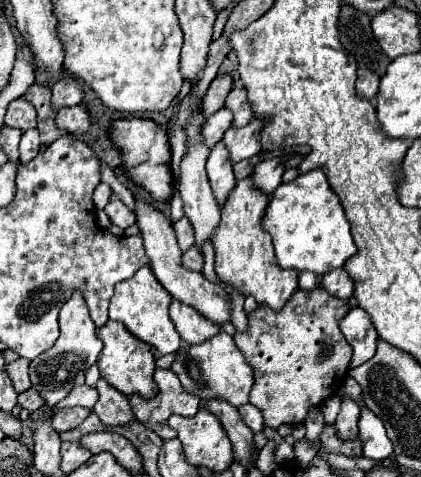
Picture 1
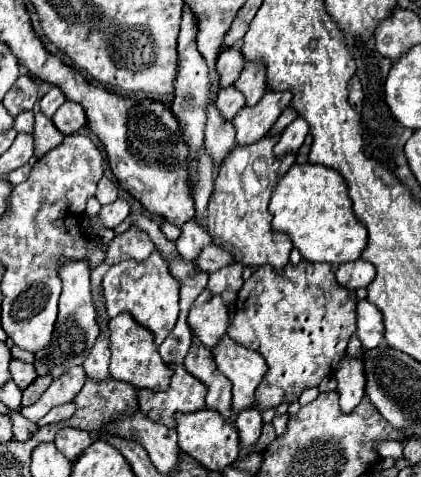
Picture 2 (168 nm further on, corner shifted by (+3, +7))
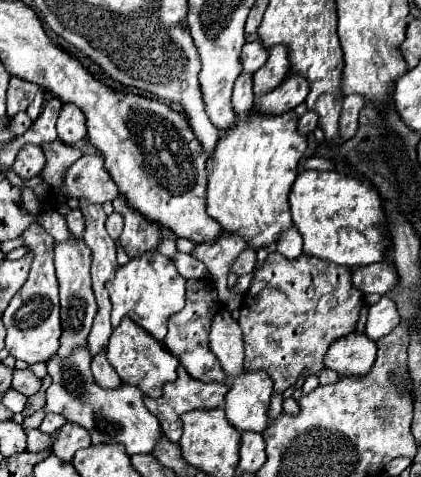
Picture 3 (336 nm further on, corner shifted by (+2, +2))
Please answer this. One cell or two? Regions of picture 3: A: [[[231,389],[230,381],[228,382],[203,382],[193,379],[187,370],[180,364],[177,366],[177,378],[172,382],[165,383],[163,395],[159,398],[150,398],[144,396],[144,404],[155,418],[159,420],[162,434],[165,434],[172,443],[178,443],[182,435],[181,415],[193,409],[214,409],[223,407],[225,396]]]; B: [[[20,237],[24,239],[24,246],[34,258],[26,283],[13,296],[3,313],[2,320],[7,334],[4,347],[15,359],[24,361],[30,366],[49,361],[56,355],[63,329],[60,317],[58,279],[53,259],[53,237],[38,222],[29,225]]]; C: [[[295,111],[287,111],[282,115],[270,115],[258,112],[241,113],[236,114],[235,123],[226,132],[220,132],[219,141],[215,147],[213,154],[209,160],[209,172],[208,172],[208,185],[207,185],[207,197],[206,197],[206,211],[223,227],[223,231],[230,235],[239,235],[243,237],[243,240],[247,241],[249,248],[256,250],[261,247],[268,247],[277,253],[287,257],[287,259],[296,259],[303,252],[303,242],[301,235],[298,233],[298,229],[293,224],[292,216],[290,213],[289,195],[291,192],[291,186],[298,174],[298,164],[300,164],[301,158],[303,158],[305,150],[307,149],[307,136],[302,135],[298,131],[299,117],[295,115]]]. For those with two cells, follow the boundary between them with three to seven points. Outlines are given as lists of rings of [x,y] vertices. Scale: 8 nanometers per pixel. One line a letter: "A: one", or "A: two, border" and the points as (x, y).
A: one
B: one
C: two, border (292, 224), (280, 234), (271, 248)

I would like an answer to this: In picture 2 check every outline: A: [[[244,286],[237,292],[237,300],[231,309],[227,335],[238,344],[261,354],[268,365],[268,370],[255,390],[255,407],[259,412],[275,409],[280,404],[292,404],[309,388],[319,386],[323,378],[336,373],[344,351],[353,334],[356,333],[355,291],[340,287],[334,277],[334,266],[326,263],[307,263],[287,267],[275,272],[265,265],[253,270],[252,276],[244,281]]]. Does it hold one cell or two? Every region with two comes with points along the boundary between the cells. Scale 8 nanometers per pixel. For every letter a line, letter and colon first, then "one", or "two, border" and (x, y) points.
A: one

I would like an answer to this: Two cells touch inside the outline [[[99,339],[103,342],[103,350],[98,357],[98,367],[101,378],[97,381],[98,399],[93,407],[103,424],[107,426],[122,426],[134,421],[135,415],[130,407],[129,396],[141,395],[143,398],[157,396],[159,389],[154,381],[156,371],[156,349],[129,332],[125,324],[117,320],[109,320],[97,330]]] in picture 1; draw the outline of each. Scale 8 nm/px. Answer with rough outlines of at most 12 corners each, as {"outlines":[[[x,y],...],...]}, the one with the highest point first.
{"outlines":[[[109,320],[97,330],[101,378],[157,396],[156,349]],[[104,378],[93,411],[103,424],[135,420],[128,395]]]}

